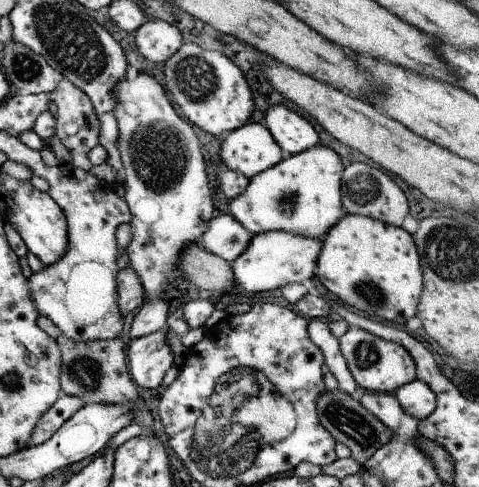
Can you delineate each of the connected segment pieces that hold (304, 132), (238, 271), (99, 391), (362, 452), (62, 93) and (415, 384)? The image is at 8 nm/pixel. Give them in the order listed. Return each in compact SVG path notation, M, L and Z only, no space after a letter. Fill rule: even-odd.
M274 104L266 110L265 127L281 150L291 155L300 154L320 142L318 132L306 117L282 104Z
M272 230L253 235L250 244L246 246L246 250L231 263L236 285L242 288L242 290L246 290L246 292L256 294L256 292L265 290L273 291L278 288L281 289L289 284L304 284L305 280L315 278L315 270L322 248L322 241L323 238L304 238L304 236L292 234L288 230Z
M61 335L55 339L62 354L62 374L60 384L62 394L82 398L86 405L89 403L123 404L138 400L138 388L132 382L127 364L127 350L123 340L94 340L76 342Z
M325 389L317 400L317 413L320 424L330 432L337 444L344 444L350 448L352 458L361 465L379 448L390 442L393 432L382 424L376 416L368 412L358 400L338 389Z
M62 76L61 79L51 93L52 110L56 118L55 136L70 152L72 164L84 167L88 164L88 152L100 143L100 122L90 98L68 78Z
M417 378L395 390L396 398L406 414L423 421L434 412L437 398L432 389Z

